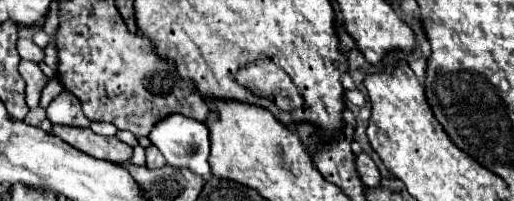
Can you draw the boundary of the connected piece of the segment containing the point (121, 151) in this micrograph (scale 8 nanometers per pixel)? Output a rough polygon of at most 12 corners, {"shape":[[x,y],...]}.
{"shape":[[53,126],[53,134],[93,158],[129,162],[133,148],[89,128]]}

